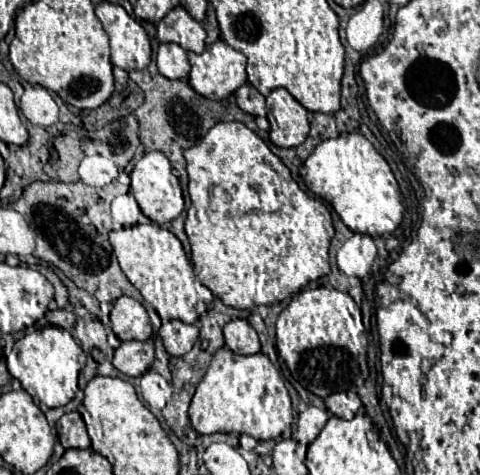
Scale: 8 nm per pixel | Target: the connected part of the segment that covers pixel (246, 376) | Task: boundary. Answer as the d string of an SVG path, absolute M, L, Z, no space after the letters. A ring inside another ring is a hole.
M228 347L214 353L212 363L198 383L188 417L200 433L246 433L258 441L278 440L292 427L290 395L280 377L280 370L264 353L234 355Z

